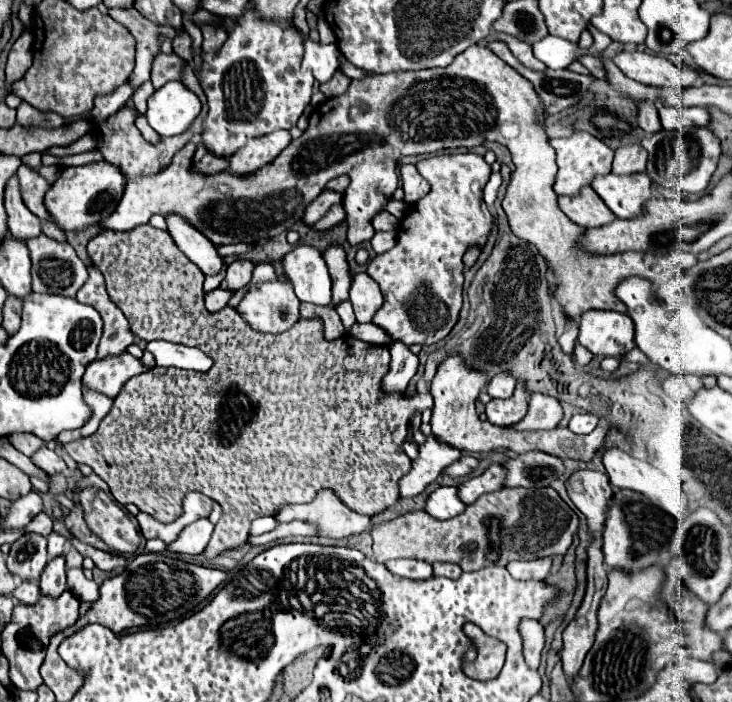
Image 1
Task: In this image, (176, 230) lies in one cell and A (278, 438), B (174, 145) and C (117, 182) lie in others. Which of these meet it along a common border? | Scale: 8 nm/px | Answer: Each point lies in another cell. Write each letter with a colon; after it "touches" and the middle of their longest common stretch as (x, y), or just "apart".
A: touches (185, 254)
B: apart
C: apart

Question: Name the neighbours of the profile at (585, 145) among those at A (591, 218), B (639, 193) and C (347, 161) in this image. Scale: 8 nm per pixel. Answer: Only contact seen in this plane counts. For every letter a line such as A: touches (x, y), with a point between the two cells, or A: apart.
A: touches (573, 194)
B: touches (598, 175)
C: touches (556, 165)

